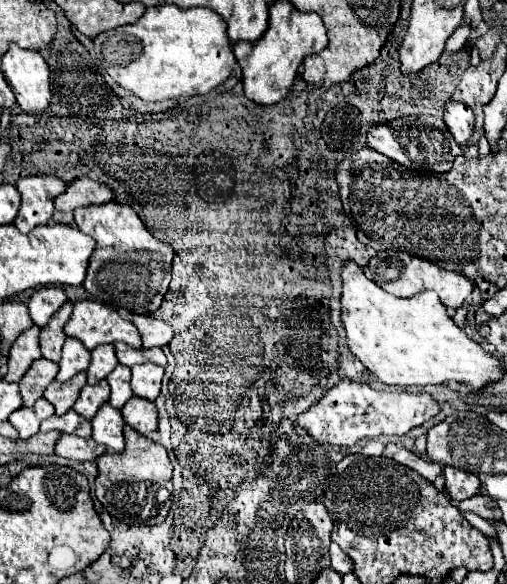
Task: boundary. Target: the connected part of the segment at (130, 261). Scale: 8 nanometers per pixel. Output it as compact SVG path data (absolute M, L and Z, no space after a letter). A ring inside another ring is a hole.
M115 201L79 207L75 211L75 223L81 233L87 233L97 241L83 281L85 291L115 311L153 315L171 283L171 261L175 249L169 243L155 239L131 207Z

